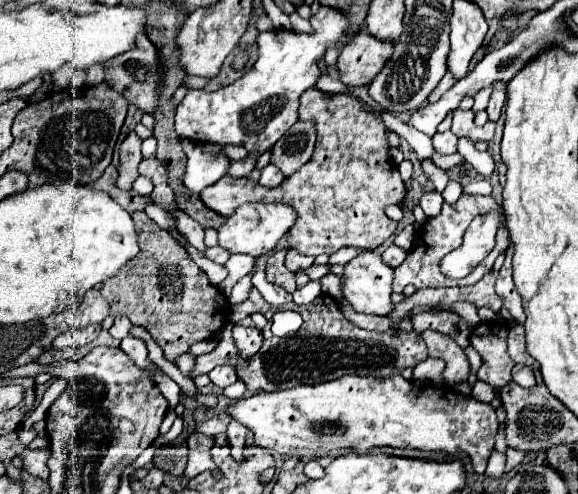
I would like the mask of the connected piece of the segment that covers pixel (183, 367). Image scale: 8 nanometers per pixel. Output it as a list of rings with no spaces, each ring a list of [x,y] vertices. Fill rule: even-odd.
[[[185,353],[181,355],[174,364],[177,366],[177,368],[181,371],[181,373],[189,377],[190,373],[192,372],[194,365],[196,363],[197,356],[194,356],[190,353]]]

